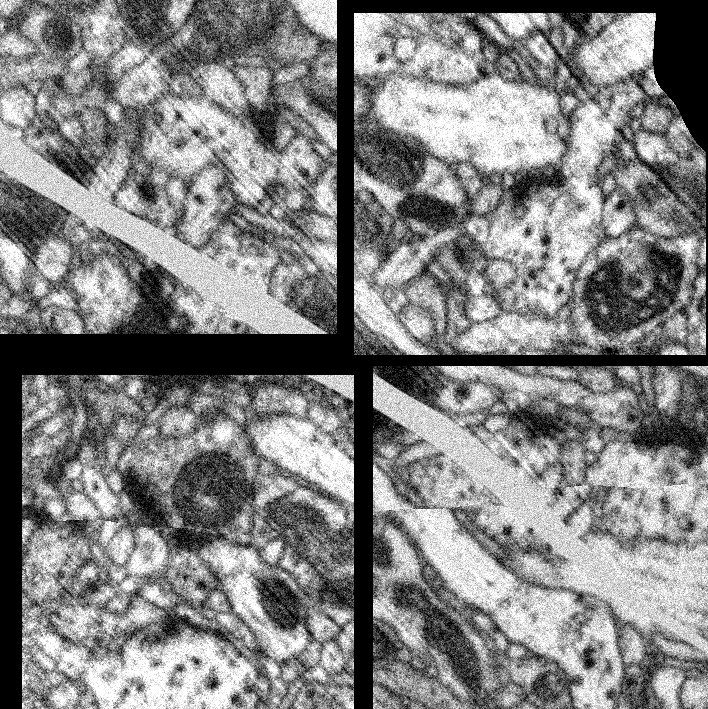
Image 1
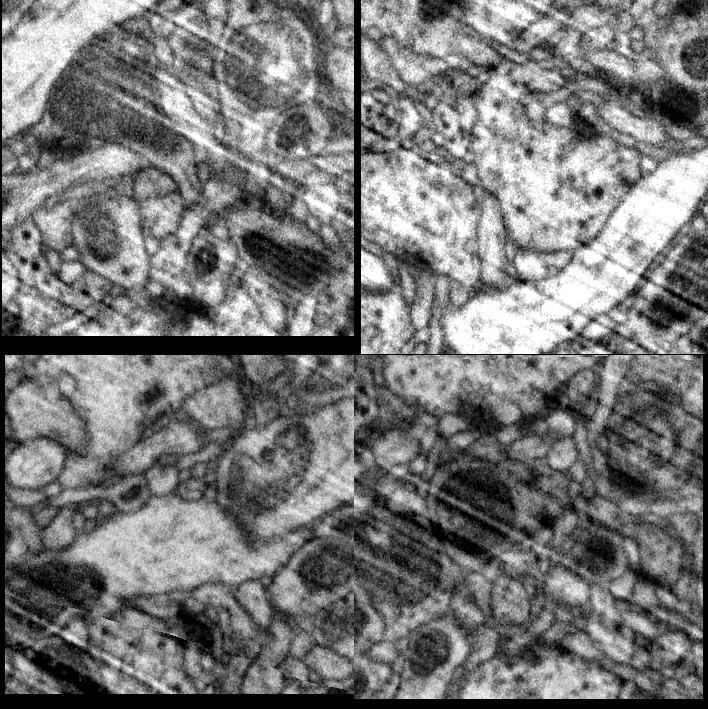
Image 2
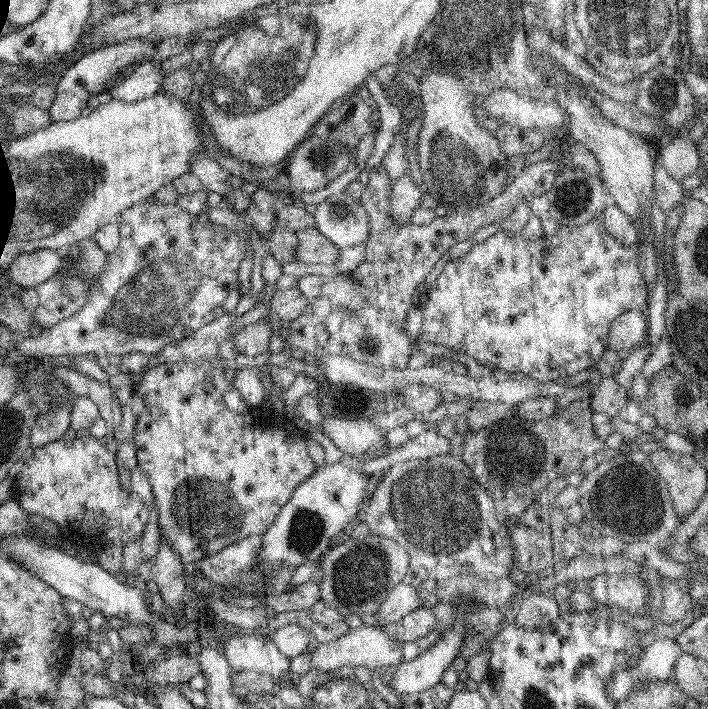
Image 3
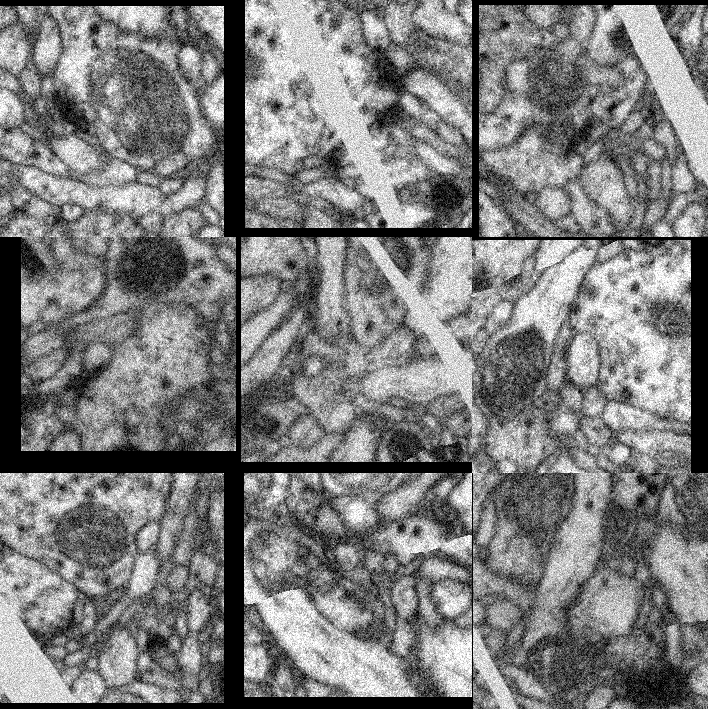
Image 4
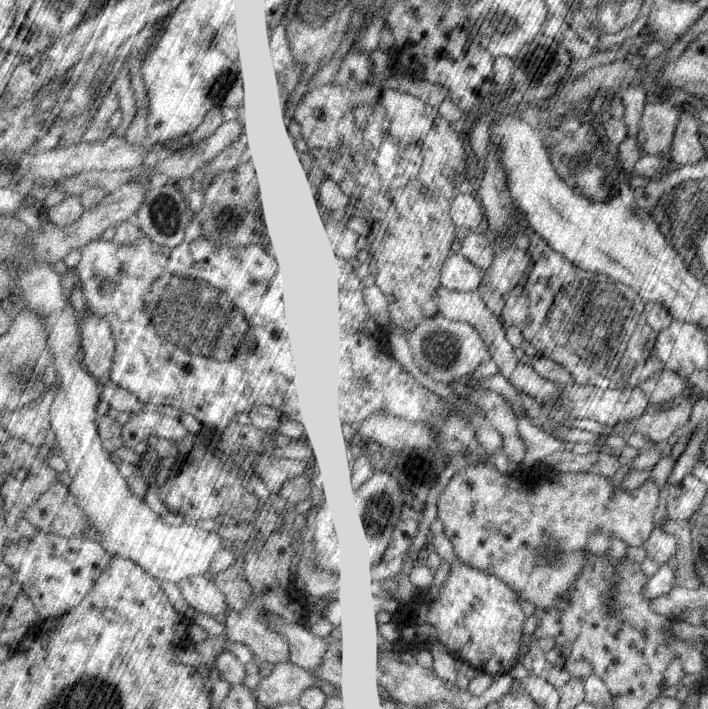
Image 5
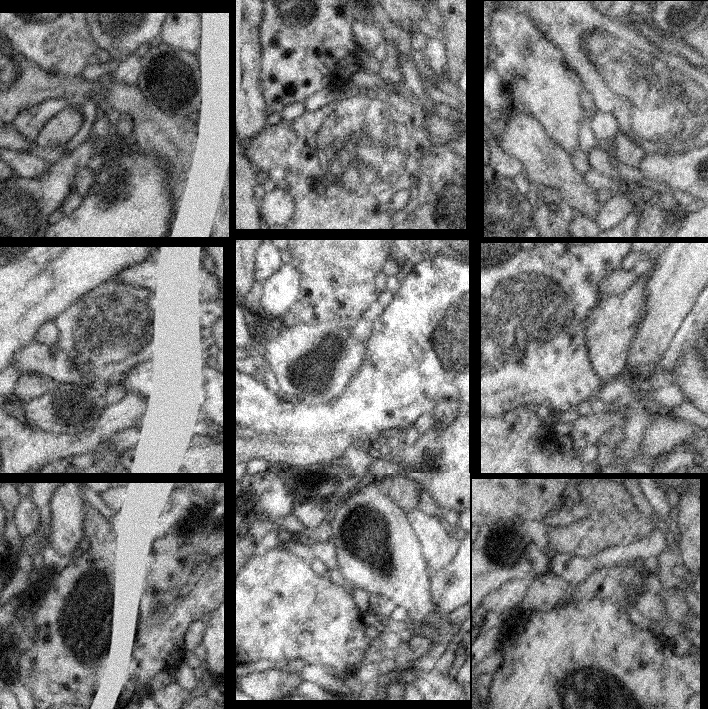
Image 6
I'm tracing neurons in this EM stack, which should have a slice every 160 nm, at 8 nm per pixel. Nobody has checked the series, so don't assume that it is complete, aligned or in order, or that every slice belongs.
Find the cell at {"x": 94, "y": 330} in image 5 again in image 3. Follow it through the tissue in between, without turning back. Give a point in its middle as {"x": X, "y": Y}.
{"x": 627, "y": 328}

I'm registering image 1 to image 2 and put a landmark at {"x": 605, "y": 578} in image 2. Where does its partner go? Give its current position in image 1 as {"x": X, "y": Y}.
{"x": 107, "y": 562}

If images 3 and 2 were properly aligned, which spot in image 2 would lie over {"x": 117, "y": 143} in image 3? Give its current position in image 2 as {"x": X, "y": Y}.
{"x": 117, "y": 554}

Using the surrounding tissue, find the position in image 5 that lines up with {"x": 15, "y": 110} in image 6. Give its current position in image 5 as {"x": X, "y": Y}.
{"x": 701, "y": 95}

